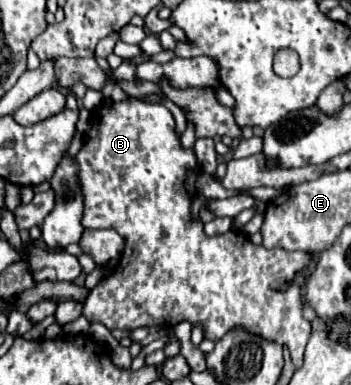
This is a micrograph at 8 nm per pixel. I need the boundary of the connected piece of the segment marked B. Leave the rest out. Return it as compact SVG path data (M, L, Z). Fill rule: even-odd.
M130 97L118 103L104 103L100 109L94 111L94 121L92 121L92 129L88 133L88 141L84 143L84 147L80 149L80 153L76 155L76 165L78 165L78 181L80 181L80 189L84 195L84 215L82 215L82 225L88 229L116 229L124 239L126 239L126 251L124 253L124 263L118 263L118 269L102 279L88 295L88 299L84 301L84 317L90 323L104 323L108 329L136 329L136 327L174 327L176 323L180 323L180 319L188 319L188 323L192 325L200 325L204 327L204 337L218 341L222 339L228 331L236 331L236 329L246 329L250 333L256 333L260 337L264 337L266 341L274 341L280 345L286 345L290 355L292 355L292 363L294 367L300 367L302 363L302 355L304 355L304 347L306 341L310 337L310 321L302 315L302 305L300 305L300 287L294 283L294 277L308 267L310 263L310 253L308 251L284 251L280 247L276 249L264 249L262 245L252 245L252 241L244 235L244 233L234 233L228 231L226 235L216 235L216 237L208 237L204 235L204 223L202 221L194 221L192 219L192 199L196 197L196 179L200 177L200 167L198 167L198 159L194 149L184 149L180 145L180 135L176 133L176 123L172 113L162 105L162 103L146 103L138 97ZM288 283L286 291L280 291L282 285Z

